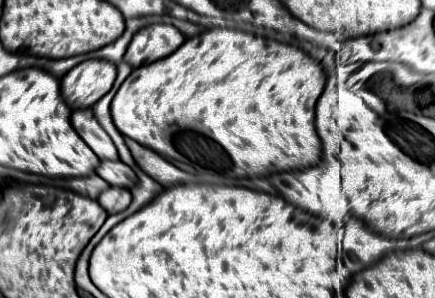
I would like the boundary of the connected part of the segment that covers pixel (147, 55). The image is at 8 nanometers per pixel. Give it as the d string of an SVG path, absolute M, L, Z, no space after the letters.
M171 24L145 26L131 40L131 46L127 48L127 54L125 54L125 62L131 64L133 68L151 64L159 58L173 54L183 42L185 42L185 36Z

